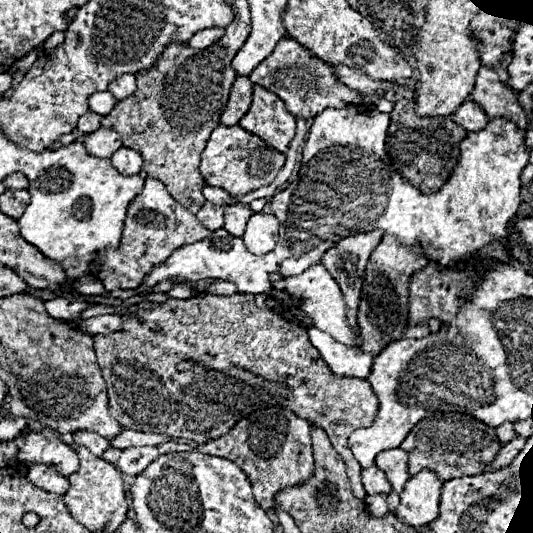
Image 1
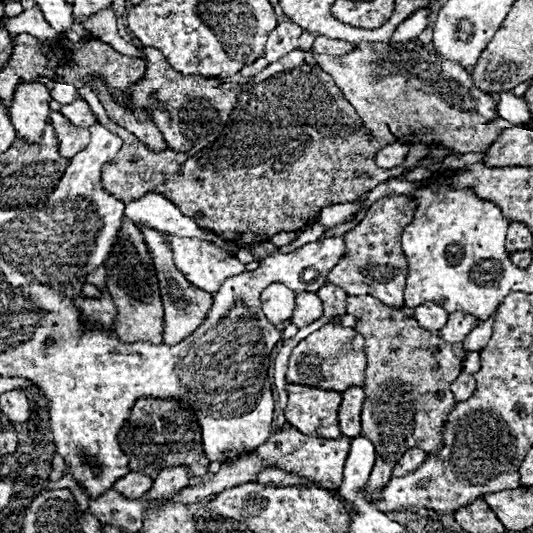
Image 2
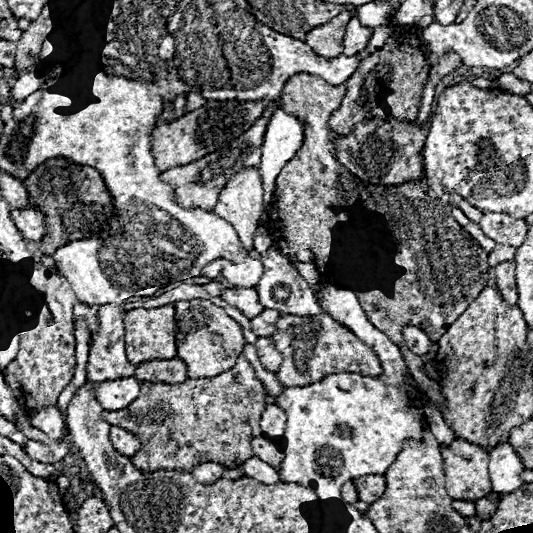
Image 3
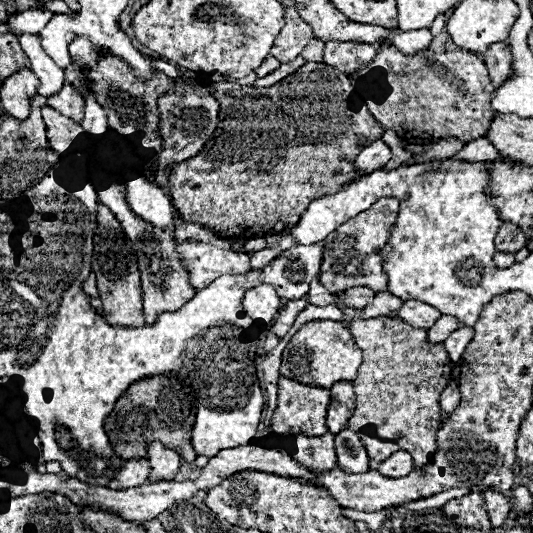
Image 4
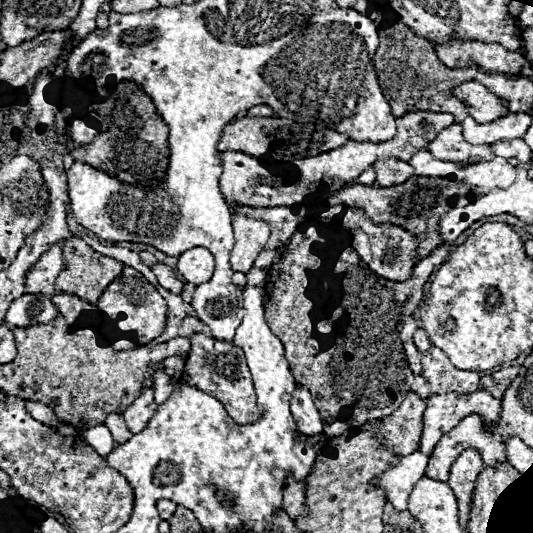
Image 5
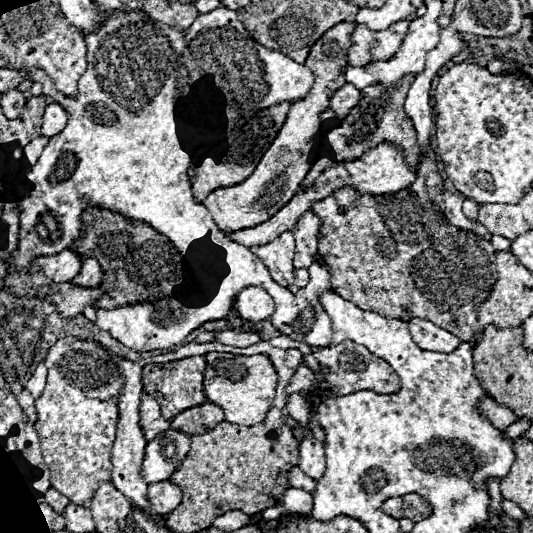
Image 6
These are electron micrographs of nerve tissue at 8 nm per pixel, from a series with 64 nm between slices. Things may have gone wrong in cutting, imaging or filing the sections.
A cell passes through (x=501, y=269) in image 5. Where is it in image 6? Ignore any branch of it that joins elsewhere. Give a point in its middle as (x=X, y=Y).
(x=496, y=136)

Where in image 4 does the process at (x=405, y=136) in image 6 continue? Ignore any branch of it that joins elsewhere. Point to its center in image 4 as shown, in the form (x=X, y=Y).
(x=131, y=104)

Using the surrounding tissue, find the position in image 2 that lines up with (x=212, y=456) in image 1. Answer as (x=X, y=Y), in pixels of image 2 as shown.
(x=213, y=75)

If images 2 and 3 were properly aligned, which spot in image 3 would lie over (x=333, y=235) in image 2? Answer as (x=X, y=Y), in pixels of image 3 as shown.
(x=324, y=307)

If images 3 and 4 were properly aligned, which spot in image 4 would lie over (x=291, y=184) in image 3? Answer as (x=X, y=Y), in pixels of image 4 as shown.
(x=193, y=208)

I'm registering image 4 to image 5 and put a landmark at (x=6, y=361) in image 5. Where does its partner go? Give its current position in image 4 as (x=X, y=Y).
(x=408, y=458)

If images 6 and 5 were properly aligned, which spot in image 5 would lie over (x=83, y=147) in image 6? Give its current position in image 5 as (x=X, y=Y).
(x=176, y=32)

